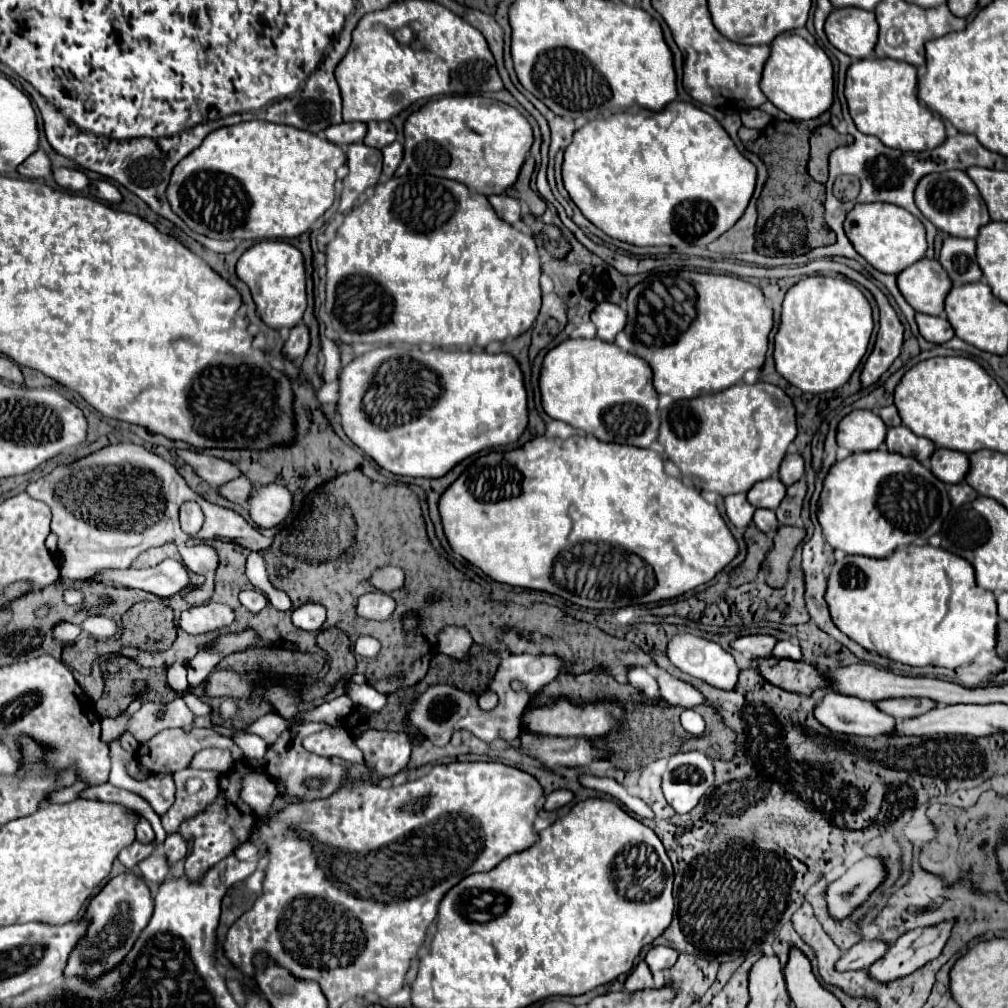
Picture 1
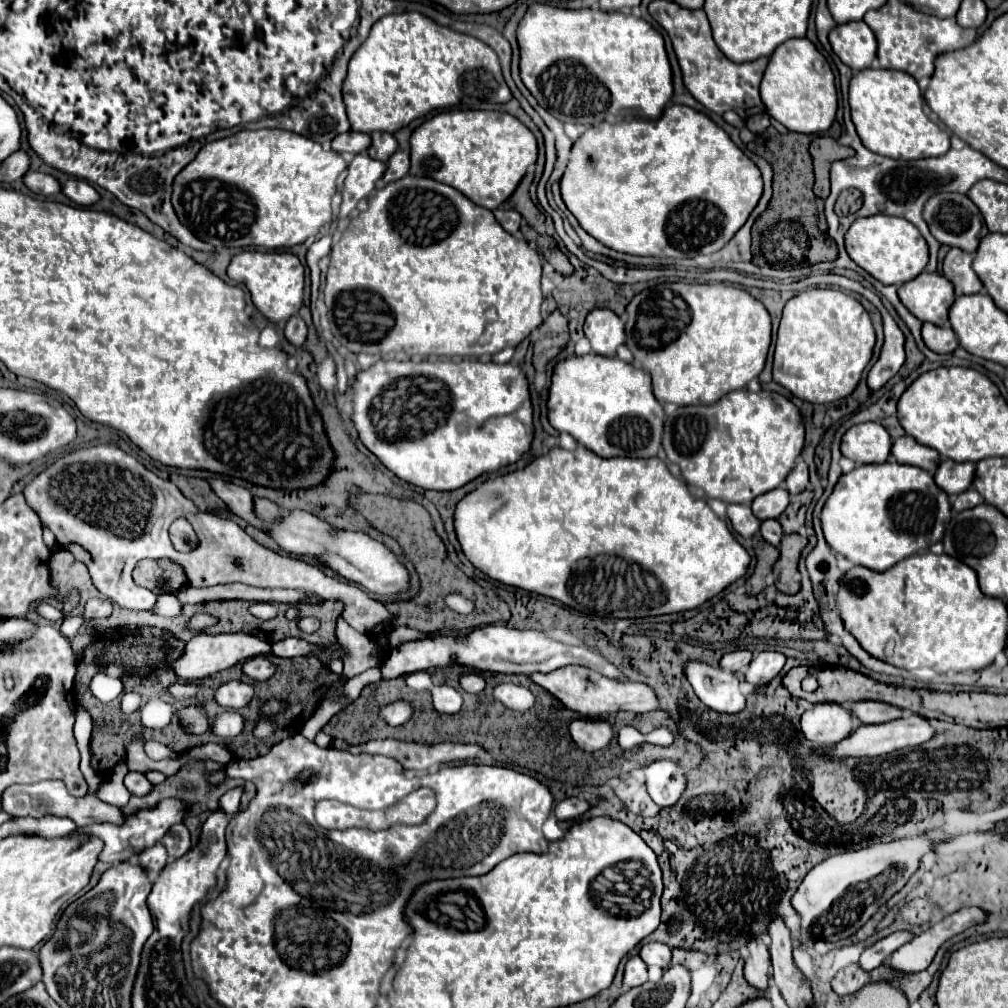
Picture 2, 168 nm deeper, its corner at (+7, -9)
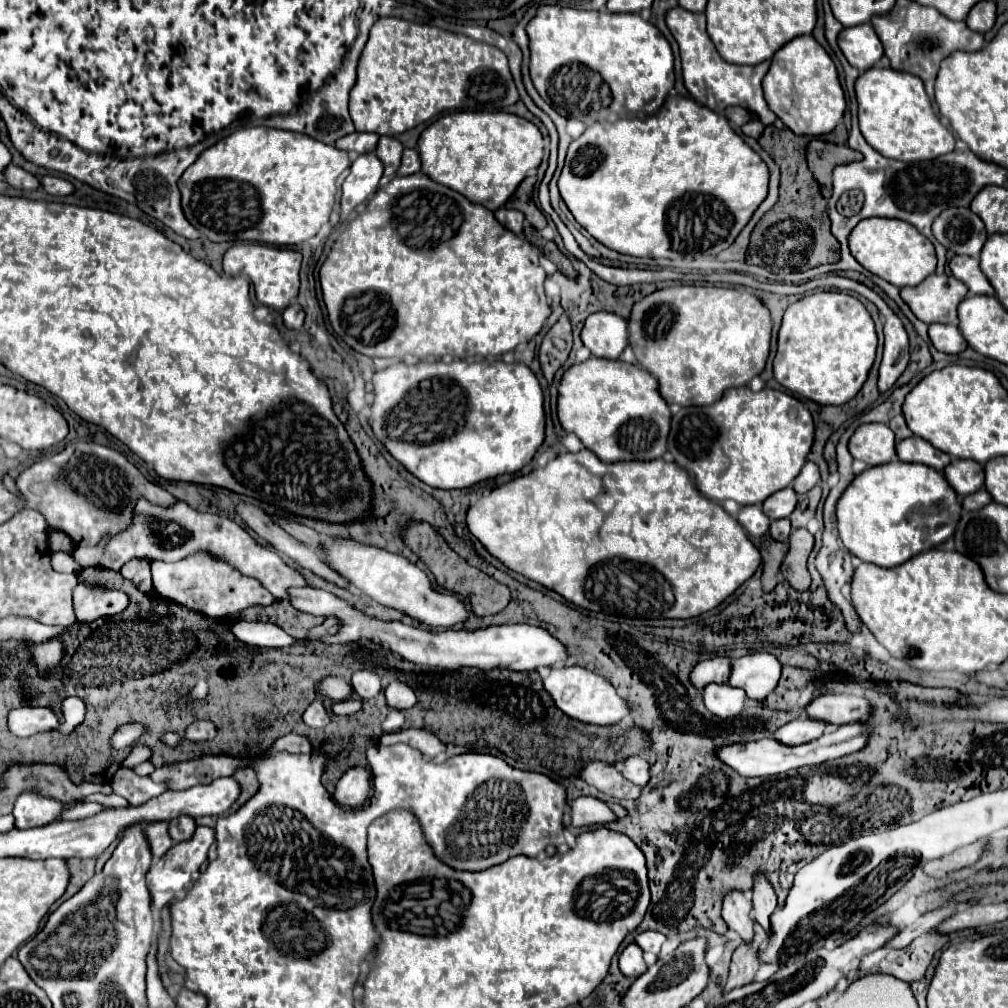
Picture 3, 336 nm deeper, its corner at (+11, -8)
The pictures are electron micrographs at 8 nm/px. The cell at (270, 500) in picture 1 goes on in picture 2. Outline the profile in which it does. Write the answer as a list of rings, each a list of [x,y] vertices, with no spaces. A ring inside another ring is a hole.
[[[283,511],[283,517],[271,525],[271,537],[281,549],[317,559],[343,579],[361,585],[369,593],[397,595],[409,589],[409,571],[391,549],[365,533],[337,529],[307,511]]]

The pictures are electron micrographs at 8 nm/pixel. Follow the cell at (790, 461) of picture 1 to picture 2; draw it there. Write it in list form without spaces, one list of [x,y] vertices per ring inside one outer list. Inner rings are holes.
[[[797,459],[795,469],[789,473],[789,477],[785,481],[785,487],[787,487],[787,491],[791,495],[795,495],[795,493],[805,491],[807,483],[809,483],[809,467],[807,467],[807,463],[803,459]]]

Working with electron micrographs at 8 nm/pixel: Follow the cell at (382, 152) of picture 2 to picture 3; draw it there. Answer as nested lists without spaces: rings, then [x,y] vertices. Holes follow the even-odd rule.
[[[381,136],[375,154],[379,156],[379,160],[385,166],[385,176],[393,178],[395,170],[399,168],[399,160],[401,160],[401,152],[403,152],[403,144],[391,136]]]

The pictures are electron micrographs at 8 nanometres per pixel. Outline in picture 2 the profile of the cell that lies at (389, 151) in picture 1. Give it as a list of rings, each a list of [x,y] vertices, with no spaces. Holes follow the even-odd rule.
[[[397,151],[389,163],[387,163],[387,171],[383,175],[383,183],[391,183],[391,181],[397,181],[401,177],[405,177],[409,173],[409,167],[411,167],[411,161],[409,161],[409,153],[405,151]]]

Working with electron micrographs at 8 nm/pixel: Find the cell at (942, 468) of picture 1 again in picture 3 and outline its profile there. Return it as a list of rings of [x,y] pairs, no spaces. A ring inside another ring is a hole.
[[[953,460],[945,468],[945,478],[959,496],[967,496],[983,486],[983,464],[975,460]]]

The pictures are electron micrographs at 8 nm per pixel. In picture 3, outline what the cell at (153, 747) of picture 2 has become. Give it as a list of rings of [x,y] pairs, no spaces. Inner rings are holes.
[[[137,744],[137,746],[133,746],[133,750],[129,752],[129,756],[125,758],[123,764],[127,768],[135,768],[137,764],[141,764],[141,762],[145,762],[149,758],[151,758],[151,750],[147,746],[143,746],[143,744]]]

